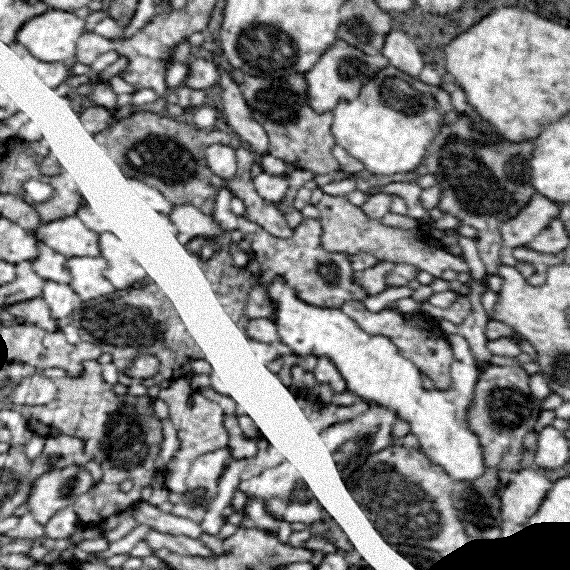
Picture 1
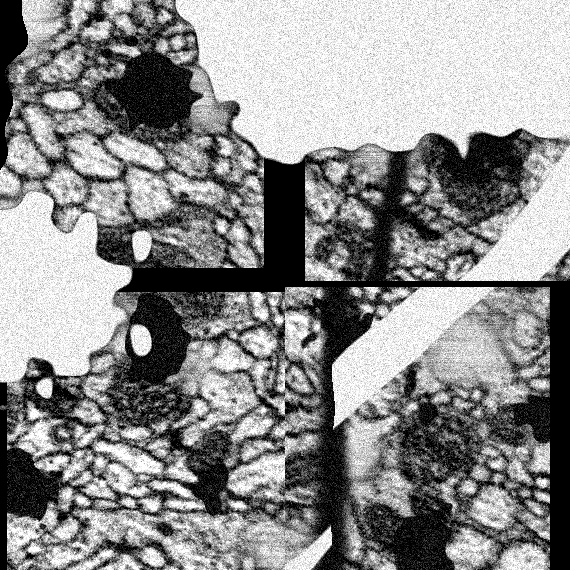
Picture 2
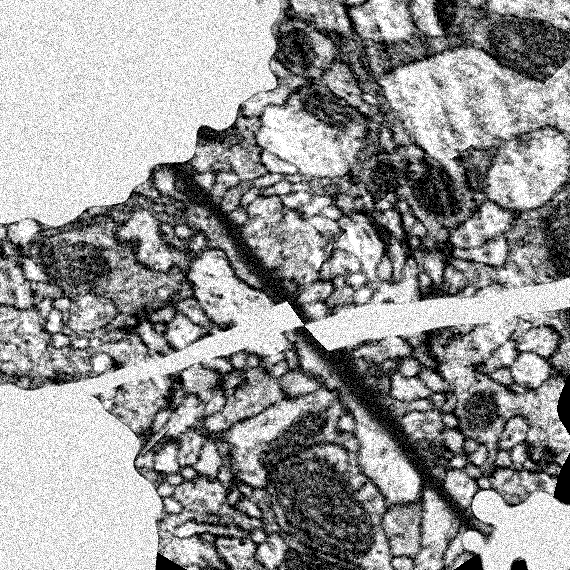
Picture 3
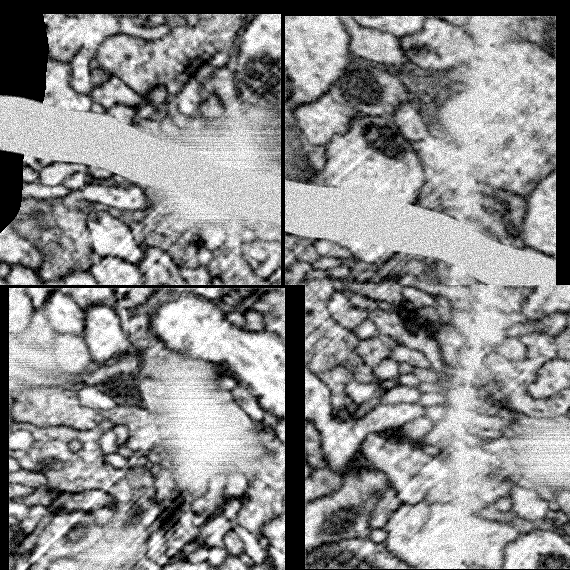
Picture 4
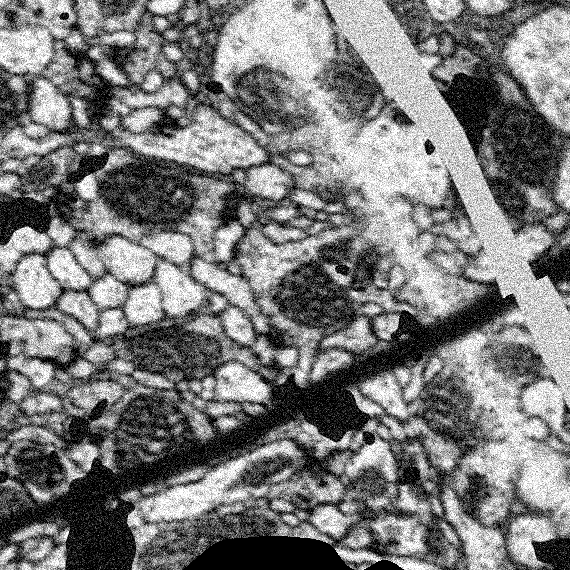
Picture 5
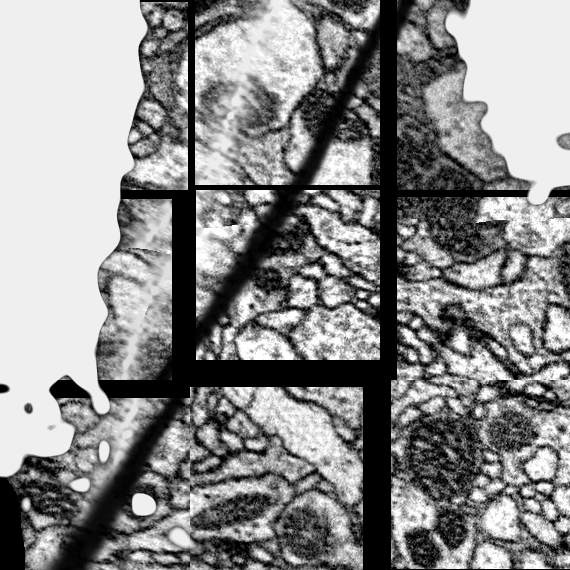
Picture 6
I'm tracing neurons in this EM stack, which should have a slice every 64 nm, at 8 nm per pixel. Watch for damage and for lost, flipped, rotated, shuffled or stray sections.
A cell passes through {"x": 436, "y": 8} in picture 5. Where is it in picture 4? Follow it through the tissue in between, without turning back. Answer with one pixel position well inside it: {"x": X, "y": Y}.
{"x": 364, "y": 42}

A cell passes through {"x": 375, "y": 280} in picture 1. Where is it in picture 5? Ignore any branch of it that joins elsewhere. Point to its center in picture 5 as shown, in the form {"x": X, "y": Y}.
{"x": 360, "y": 337}

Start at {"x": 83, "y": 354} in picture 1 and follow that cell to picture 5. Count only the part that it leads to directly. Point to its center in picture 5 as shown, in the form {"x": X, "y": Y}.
{"x": 48, "y": 340}

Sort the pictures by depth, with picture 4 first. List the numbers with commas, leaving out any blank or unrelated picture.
4, 3, 1, 2, 6, 5

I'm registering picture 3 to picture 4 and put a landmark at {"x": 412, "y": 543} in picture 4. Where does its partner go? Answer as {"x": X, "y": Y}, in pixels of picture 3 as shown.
{"x": 380, "y": 458}

